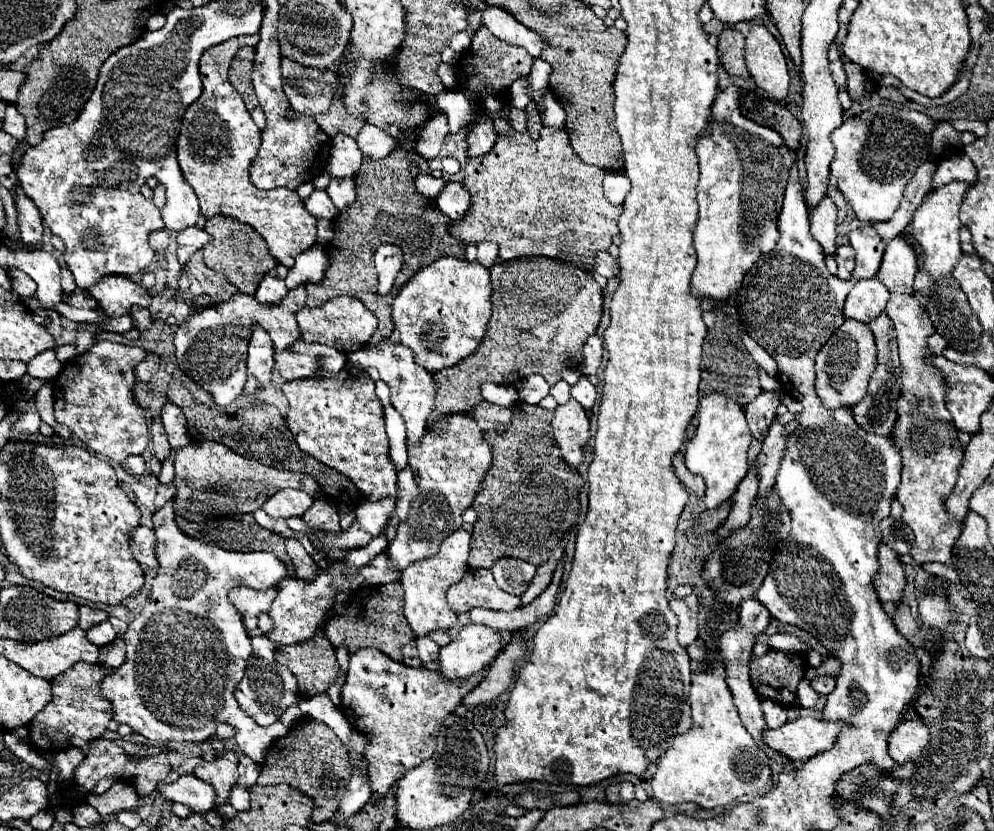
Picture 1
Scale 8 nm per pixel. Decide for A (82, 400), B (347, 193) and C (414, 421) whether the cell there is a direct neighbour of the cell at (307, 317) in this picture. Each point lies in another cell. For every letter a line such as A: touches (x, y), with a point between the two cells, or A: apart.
A: apart
B: apart
C: touches (352, 350)

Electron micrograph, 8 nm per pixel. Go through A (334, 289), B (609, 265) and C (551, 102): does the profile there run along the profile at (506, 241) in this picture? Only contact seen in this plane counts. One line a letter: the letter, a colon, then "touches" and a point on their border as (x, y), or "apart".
A: touches (454, 236)
B: touches (595, 255)
C: touches (552, 128)

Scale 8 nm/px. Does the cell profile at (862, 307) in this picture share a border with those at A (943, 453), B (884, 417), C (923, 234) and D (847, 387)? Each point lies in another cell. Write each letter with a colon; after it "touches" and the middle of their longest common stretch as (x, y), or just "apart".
A: touches (887, 288)
B: touches (875, 318)
C: apart
D: touches (856, 320)

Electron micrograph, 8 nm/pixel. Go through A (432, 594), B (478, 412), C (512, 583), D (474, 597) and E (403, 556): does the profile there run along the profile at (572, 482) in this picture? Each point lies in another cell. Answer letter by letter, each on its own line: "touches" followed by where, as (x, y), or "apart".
A: touches (469, 550)
B: touches (506, 426)
C: touches (515, 558)
D: touches (479, 567)
E: touches (487, 469)

